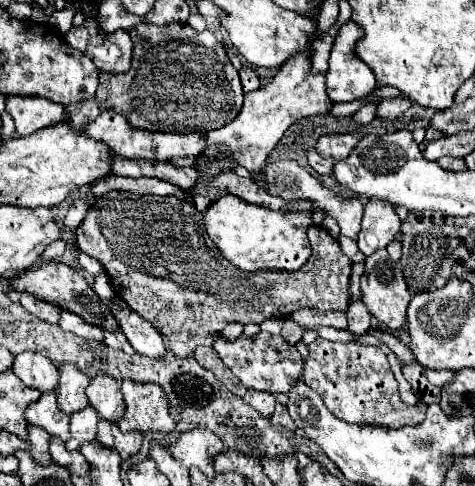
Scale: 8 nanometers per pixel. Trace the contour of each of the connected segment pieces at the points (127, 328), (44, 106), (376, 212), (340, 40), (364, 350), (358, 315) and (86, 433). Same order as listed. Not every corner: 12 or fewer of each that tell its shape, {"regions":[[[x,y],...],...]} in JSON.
{"regions":[[[108,307],[140,355],[164,359],[162,335],[128,307]],[[22,95],[6,97],[18,135],[66,119],[62,105]],[[370,199],[358,247],[384,249],[400,231],[394,207]],[[340,27],[326,73],[334,103],[376,89],[372,69],[356,55],[364,29]],[[308,345],[304,383],[348,423],[422,423],[380,347]],[[362,301],[348,307],[348,327],[352,335],[362,335],[372,325],[372,315]],[[92,407],[70,417],[68,451],[96,439],[98,415]]]}

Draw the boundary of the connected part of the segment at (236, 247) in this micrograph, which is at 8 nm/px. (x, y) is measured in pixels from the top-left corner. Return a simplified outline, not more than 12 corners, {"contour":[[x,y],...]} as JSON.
{"contour":[[222,195],[204,211],[242,271],[294,271],[310,255],[310,213]]}

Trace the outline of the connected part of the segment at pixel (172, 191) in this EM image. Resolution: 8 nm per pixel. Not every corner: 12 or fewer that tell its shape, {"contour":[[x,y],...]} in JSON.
{"contour":[[108,177],[92,187],[94,195],[122,189],[138,195],[174,195],[188,191],[162,179]]}

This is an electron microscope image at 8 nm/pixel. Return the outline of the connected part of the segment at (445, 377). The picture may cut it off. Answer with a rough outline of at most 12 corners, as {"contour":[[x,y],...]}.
{"contour":[[426,371],[432,385],[442,387],[454,379],[452,371]]}

